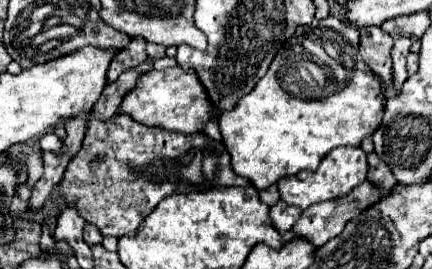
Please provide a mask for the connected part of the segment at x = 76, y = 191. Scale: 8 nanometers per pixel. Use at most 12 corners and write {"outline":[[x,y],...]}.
{"outline":[[87,120],[61,182],[103,236],[169,194],[249,186],[223,142]]}

